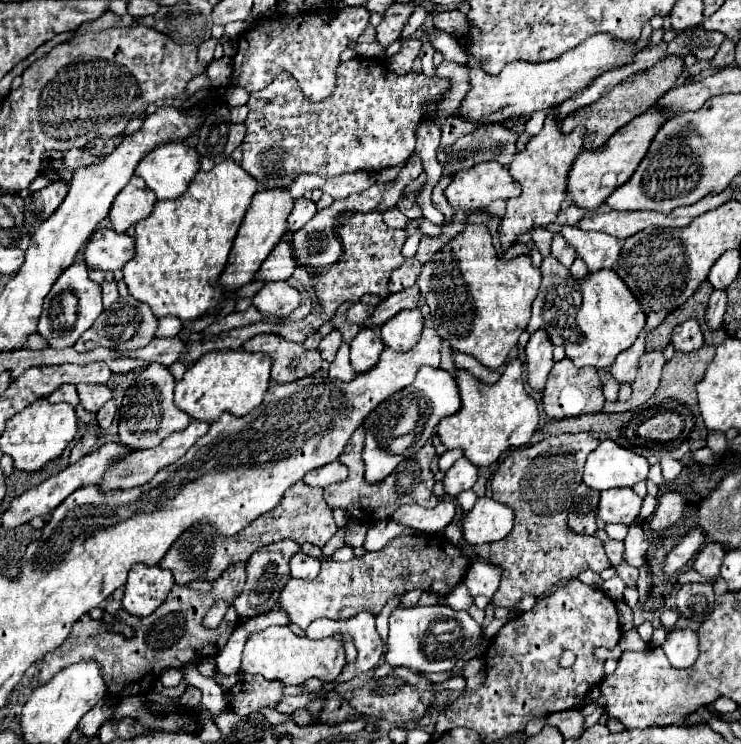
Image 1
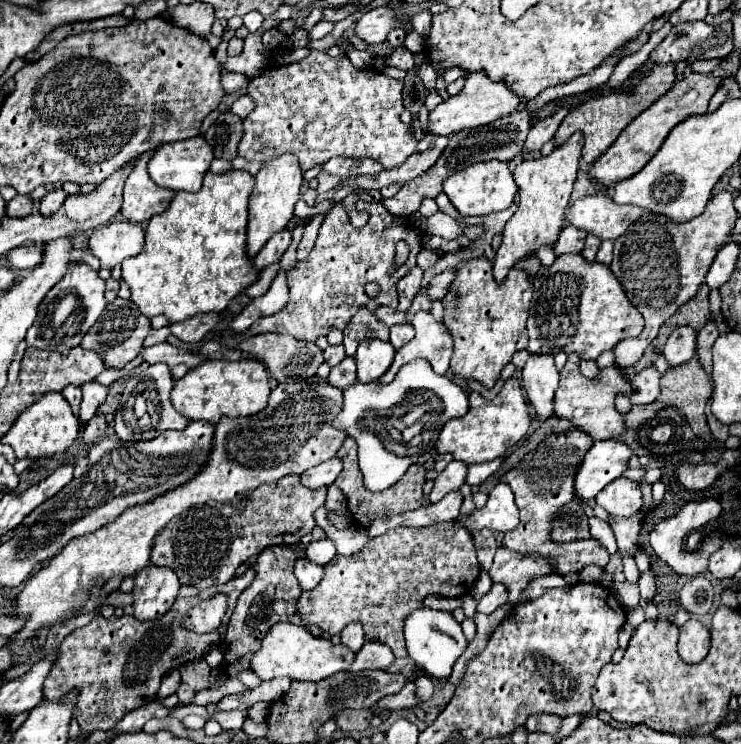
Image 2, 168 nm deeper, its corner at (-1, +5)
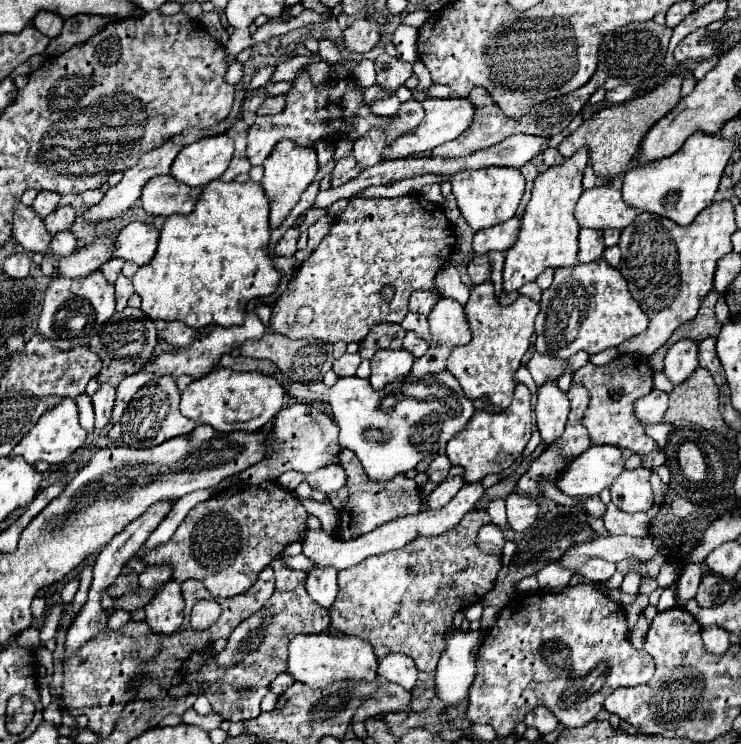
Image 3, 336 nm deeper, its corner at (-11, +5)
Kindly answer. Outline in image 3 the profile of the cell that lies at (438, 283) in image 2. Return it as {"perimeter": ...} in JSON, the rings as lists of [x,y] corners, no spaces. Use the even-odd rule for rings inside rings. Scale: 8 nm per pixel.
{"perimeter":[[[476,255],[468,265],[468,275],[474,285],[486,281],[490,277],[490,261],[486,255]]]}

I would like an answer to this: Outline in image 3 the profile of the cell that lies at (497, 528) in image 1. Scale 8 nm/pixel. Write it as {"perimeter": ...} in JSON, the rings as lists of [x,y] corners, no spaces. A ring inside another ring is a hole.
{"perimeter":[[[510,493],[506,497],[506,515],[512,531],[524,531],[538,517],[538,501],[524,495],[520,497],[518,493]]]}

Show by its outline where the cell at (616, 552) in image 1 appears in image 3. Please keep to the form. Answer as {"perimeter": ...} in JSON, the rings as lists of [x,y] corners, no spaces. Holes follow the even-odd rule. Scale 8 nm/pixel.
{"perimeter":[[[588,497],[588,499],[584,499],[582,505],[584,505],[584,509],[586,509],[586,513],[590,517],[596,517],[596,519],[602,519],[604,517],[606,505],[600,501],[600,497]]]}

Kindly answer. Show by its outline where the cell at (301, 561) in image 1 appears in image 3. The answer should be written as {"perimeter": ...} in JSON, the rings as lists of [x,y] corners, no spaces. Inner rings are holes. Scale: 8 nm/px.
{"perimeter":[[[312,569],[306,579],[306,591],[320,607],[328,609],[338,593],[336,569]]]}

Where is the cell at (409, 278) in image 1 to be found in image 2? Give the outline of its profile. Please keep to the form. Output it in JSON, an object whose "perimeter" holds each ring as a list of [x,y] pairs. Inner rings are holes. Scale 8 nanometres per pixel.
{"perimeter":[[[414,267],[406,277],[402,277],[398,281],[398,309],[400,311],[408,311],[414,297],[418,295],[422,287],[422,269],[420,267]]]}

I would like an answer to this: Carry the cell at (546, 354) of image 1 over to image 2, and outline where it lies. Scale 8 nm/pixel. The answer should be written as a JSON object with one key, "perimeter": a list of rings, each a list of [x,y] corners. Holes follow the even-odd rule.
{"perimeter":[[[530,355],[522,369],[522,385],[530,405],[534,407],[538,423],[544,423],[554,413],[554,391],[558,387],[558,369],[554,365],[554,357]]]}

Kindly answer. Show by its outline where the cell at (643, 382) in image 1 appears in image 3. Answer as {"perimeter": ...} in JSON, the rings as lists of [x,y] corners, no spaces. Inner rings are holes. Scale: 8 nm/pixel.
{"perimeter":[[[652,389],[652,393],[636,401],[634,411],[636,411],[638,421],[642,423],[660,423],[666,407],[668,407],[668,393],[660,389]]]}

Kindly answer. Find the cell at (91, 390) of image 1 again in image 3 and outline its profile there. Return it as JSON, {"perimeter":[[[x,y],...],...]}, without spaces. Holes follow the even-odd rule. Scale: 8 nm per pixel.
{"perimeter":[[[108,383],[100,385],[100,389],[92,395],[94,413],[96,413],[96,421],[94,421],[94,427],[96,429],[106,427],[106,423],[110,421],[112,407],[114,407],[114,395],[116,395],[116,387],[112,387]]]}

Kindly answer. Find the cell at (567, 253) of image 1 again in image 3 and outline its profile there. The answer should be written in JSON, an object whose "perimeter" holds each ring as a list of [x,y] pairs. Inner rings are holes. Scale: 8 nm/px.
{"perimeter":[[[580,229],[578,235],[578,261],[580,263],[590,263],[602,257],[604,251],[604,239],[602,231],[598,229]]]}

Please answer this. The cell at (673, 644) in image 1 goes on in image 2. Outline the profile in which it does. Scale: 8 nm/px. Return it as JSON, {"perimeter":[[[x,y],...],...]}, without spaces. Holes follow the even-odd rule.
{"perimeter":[[[688,619],[680,629],[678,653],[686,663],[702,661],[710,651],[710,629],[698,619]]]}

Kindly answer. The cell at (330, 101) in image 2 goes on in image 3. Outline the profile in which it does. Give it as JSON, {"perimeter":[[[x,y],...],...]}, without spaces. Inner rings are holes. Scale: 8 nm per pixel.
{"perimeter":[[[298,69],[296,77],[292,79],[290,91],[286,97],[286,107],[278,115],[260,115],[256,123],[248,131],[248,159],[252,165],[262,165],[268,155],[272,153],[274,145],[282,139],[292,139],[304,147],[314,147],[316,141],[336,143],[340,139],[358,141],[364,137],[372,127],[384,129],[390,123],[390,117],[378,117],[372,113],[370,103],[390,97],[394,93],[384,93],[380,85],[358,87],[354,79],[328,79],[324,83],[314,83],[308,69]]]}

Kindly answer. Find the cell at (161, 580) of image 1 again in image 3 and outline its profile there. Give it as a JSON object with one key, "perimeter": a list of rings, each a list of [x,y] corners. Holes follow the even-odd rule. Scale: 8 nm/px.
{"perimeter":[[[166,581],[162,583],[152,601],[144,607],[146,623],[156,633],[174,633],[182,625],[182,611],[184,611],[184,597],[180,591],[180,583]]]}

